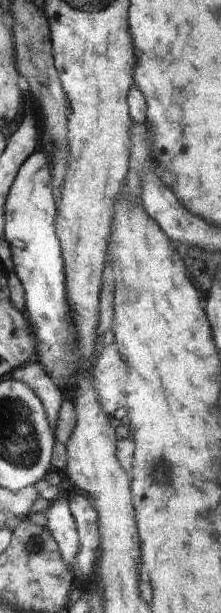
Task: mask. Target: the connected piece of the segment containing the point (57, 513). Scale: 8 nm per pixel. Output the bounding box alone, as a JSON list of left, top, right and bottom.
[45,497,81,569]

